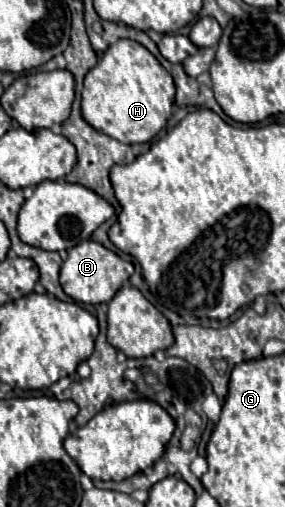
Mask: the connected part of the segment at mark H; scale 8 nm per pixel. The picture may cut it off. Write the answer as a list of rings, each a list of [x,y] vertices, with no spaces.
[[[119,40],[109,46],[97,66],[85,76],[83,118],[99,132],[123,142],[141,144],[155,138],[171,118],[175,84],[159,60],[135,40]]]

